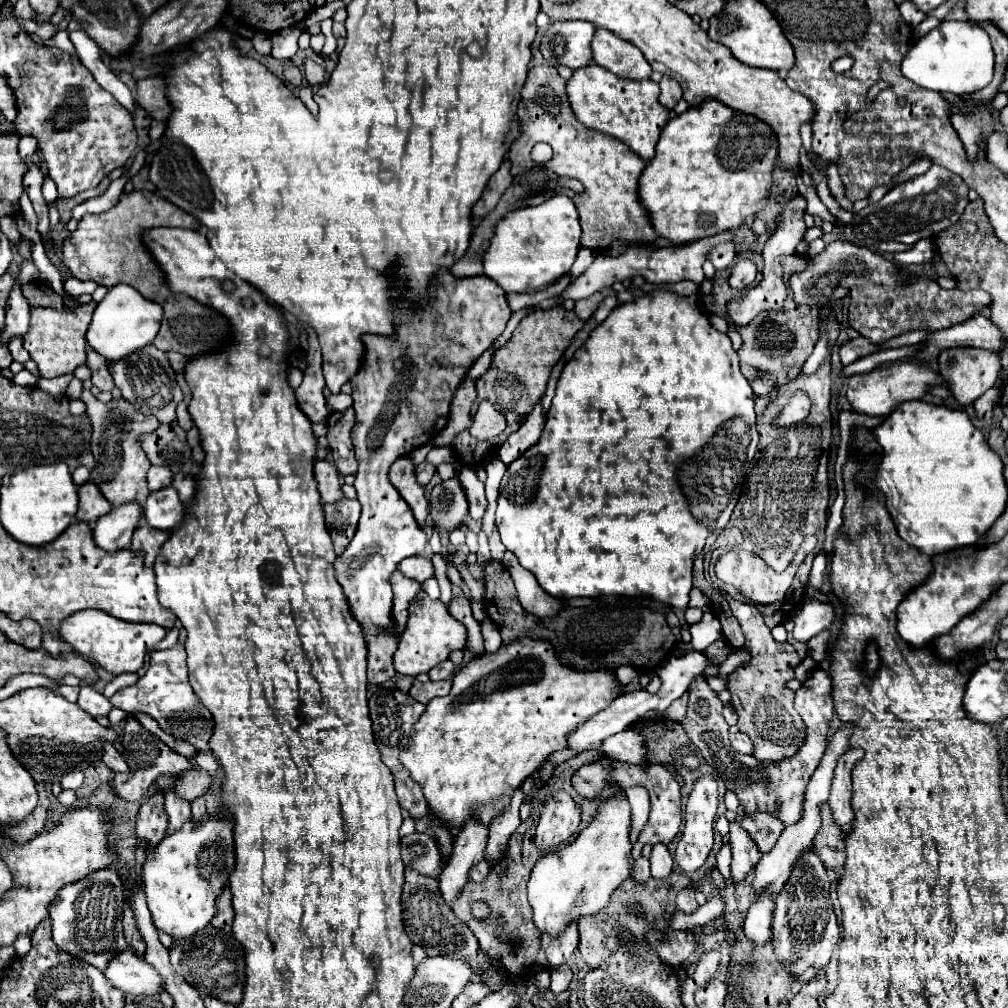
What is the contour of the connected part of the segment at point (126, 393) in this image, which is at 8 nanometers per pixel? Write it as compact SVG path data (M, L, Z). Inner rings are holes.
M148 344L118 362L110 362L108 370L116 382L116 388L122 392L122 398L132 404L136 412L140 412L142 416L156 416L160 424L170 424L176 420L176 406L184 400L184 394L174 378L174 370L168 364L164 352Z

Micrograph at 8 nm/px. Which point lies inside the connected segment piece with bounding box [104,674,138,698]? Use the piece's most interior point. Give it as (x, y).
(123, 680)

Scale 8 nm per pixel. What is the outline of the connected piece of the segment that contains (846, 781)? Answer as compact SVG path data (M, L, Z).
M852 748L838 758L838 766L834 770L834 780L832 780L828 804L832 808L834 820L840 826L848 826L854 820L854 812L852 812L852 768L862 758L864 758L864 752L860 752L858 748Z

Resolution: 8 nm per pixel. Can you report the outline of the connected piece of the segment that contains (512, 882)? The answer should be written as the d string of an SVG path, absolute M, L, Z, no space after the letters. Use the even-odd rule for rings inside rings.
M510 838L508 850L504 858L490 868L490 876L486 882L474 884L468 882L458 896L458 900L452 904L454 914L464 922L464 914L470 914L466 920L468 928L472 928L474 936L480 942L480 948L486 950L486 954L494 960L500 960L510 976L526 976L530 968L534 966L548 966L544 952L540 948L540 930L532 924L532 908L526 900L526 882L528 876L538 862L538 858L544 854L534 846L532 838ZM482 900L490 906L490 914L484 920L478 920L472 916L472 902Z

